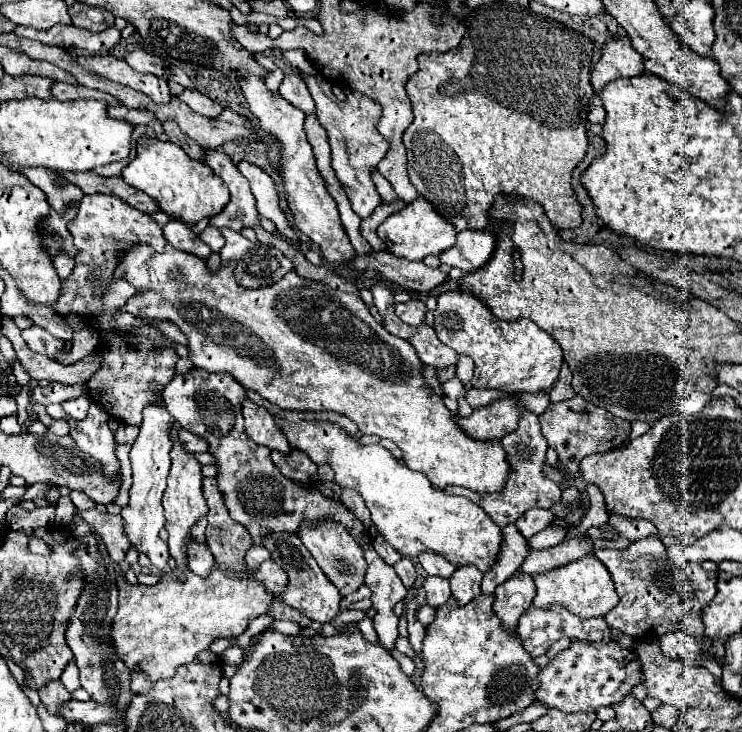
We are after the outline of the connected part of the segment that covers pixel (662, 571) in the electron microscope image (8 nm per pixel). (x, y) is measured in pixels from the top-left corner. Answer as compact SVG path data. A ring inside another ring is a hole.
M642 538L634 542L626 550L596 550L594 556L608 568L612 574L616 592L620 596L618 606L614 606L606 616L606 624L616 628L628 636L636 636L642 640L656 640L666 632L684 630L696 640L704 638L704 626L700 620L700 610L714 598L716 594L716 572L708 574L706 590L696 590L686 582L684 570L672 570L664 564L666 548L660 538Z

